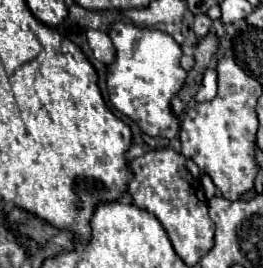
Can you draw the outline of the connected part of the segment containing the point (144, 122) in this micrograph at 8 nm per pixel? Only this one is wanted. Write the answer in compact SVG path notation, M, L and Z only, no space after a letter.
M122 21L112 23L108 35L116 47L116 59L114 59L114 63L110 63L106 67L106 87L108 87L110 103L120 113L124 113L132 121L136 121L144 133L148 133L152 137L172 139L178 133L178 119L174 117L174 113L170 109L170 99L180 91L180 87L184 85L184 79L186 79L186 71L180 67L180 57L183 55L180 45L164 31L137 27L130 23L122 23Z

